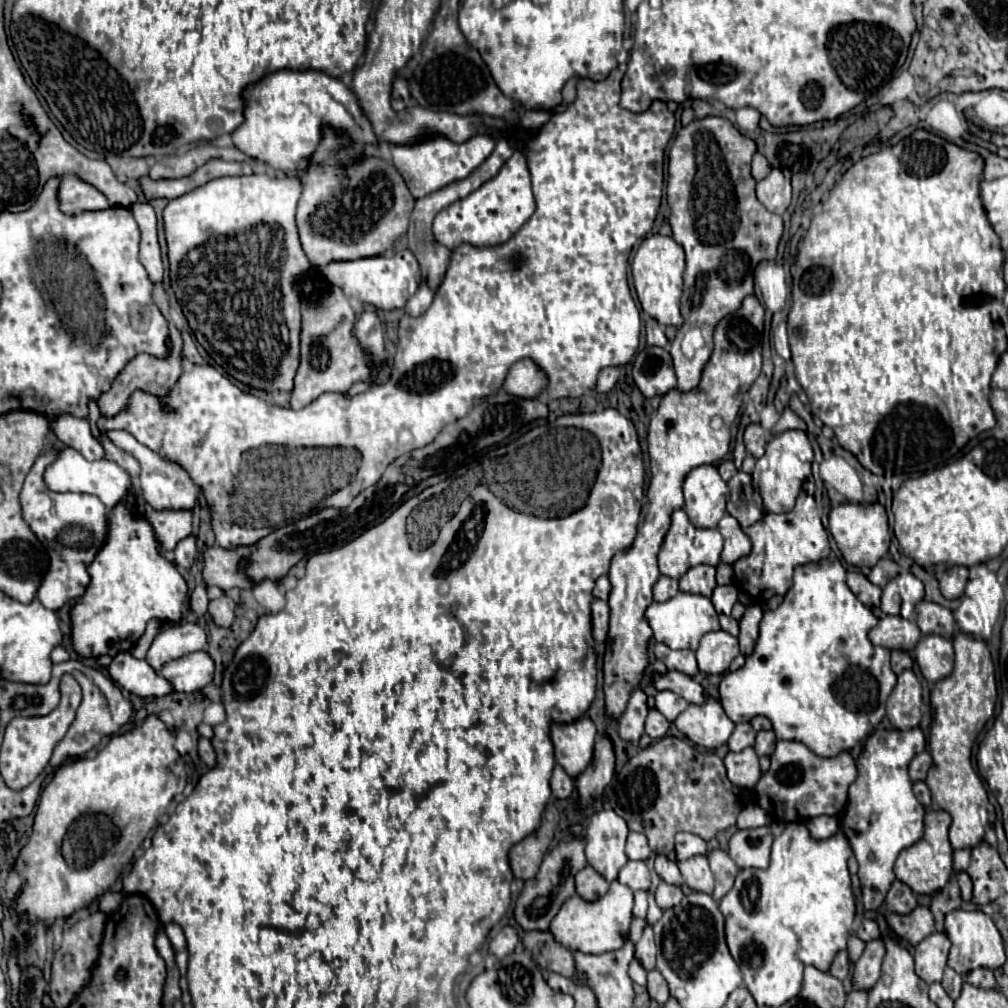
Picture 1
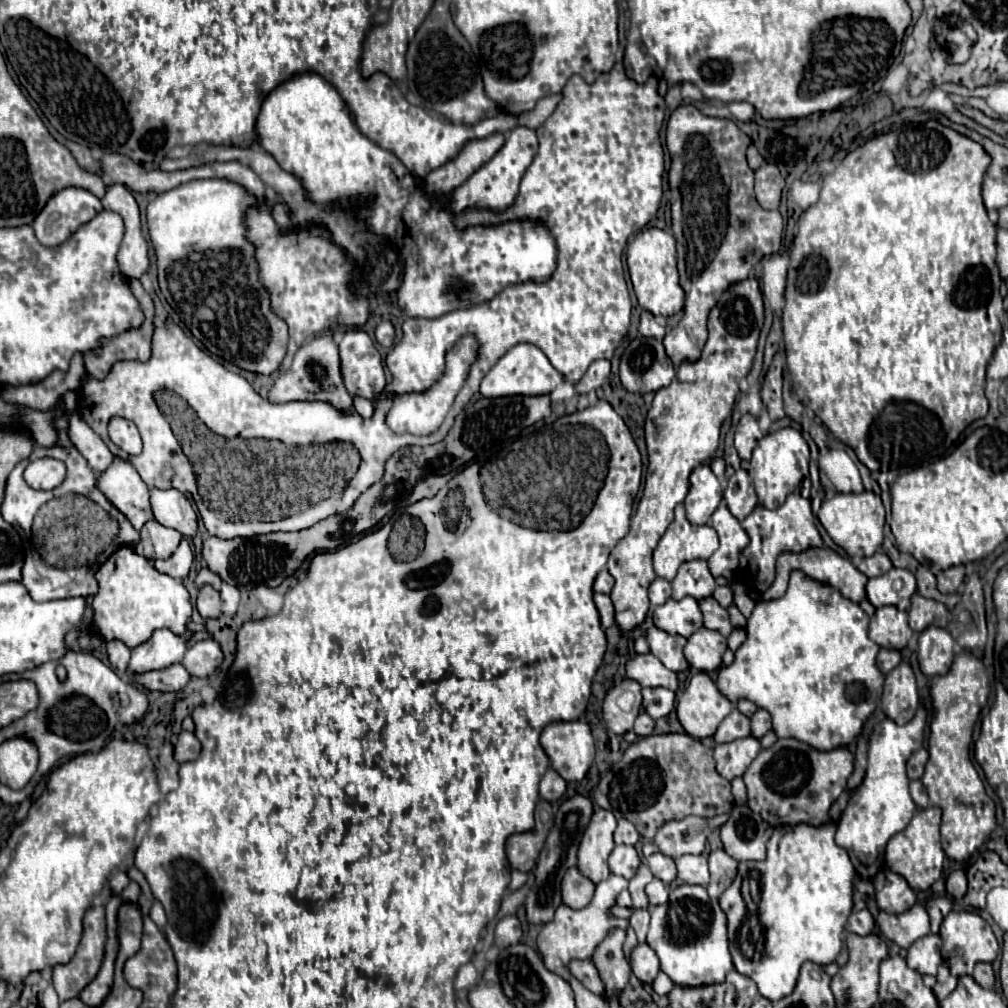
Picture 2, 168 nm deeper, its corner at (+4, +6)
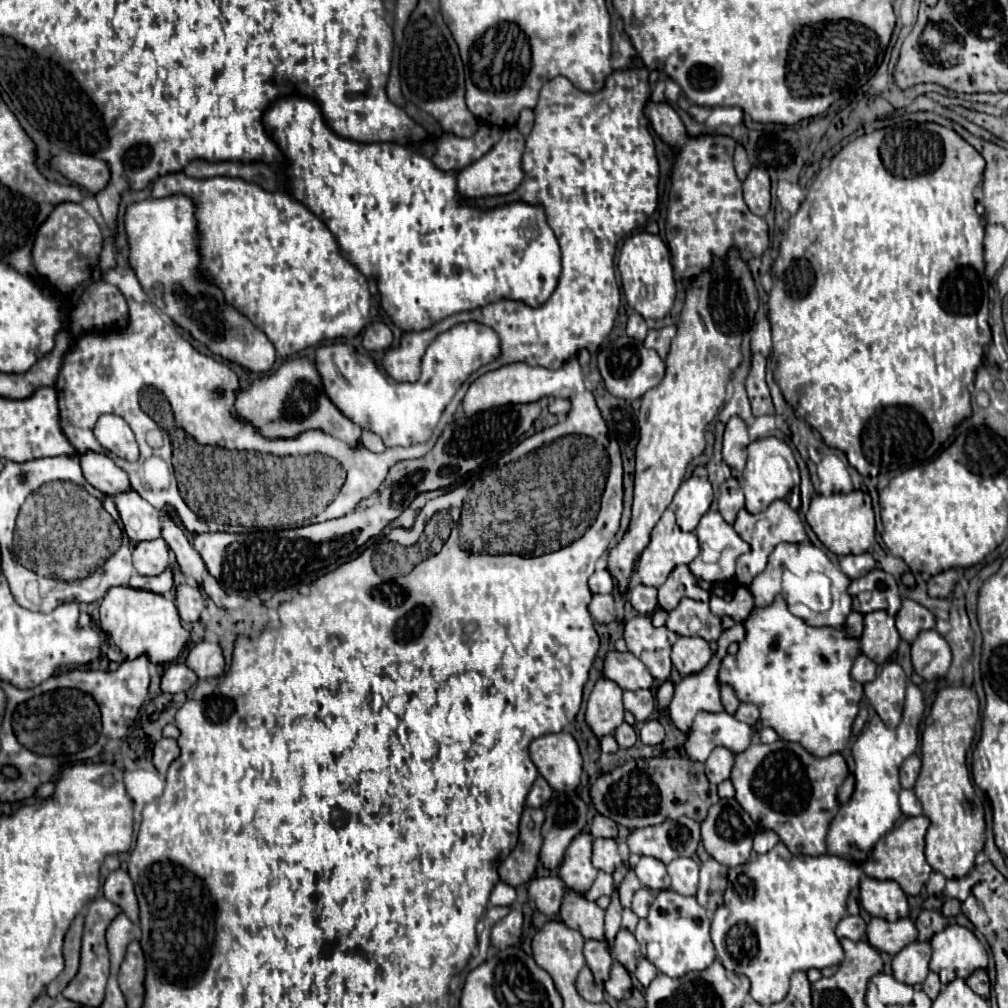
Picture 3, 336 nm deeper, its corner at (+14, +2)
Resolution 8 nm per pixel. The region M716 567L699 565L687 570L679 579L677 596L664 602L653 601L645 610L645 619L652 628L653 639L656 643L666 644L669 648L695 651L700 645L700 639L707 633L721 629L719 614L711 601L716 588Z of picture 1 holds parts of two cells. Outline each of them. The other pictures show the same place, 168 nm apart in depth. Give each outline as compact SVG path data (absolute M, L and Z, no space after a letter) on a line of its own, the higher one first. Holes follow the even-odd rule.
M693 566L679 579L679 591L711 598L714 588L717 586L715 574L716 567Z
M678 591L677 596L664 602L653 601L645 610L645 619L652 628L656 643L666 644L669 648L695 651L700 645L700 639L707 633L721 629L719 614L712 604L711 598L690 592Z

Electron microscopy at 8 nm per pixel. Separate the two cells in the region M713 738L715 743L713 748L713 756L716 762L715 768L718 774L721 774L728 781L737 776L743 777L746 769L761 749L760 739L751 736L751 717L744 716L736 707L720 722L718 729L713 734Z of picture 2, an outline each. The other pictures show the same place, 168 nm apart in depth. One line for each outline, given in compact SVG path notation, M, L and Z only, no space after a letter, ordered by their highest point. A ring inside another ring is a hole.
M734 707L732 712L720 722L718 729L713 734L715 745L732 742L751 736L751 717L744 716Z
M754 736L715 745L713 756L718 774L721 774L728 781L737 776L743 777L760 749L760 739Z

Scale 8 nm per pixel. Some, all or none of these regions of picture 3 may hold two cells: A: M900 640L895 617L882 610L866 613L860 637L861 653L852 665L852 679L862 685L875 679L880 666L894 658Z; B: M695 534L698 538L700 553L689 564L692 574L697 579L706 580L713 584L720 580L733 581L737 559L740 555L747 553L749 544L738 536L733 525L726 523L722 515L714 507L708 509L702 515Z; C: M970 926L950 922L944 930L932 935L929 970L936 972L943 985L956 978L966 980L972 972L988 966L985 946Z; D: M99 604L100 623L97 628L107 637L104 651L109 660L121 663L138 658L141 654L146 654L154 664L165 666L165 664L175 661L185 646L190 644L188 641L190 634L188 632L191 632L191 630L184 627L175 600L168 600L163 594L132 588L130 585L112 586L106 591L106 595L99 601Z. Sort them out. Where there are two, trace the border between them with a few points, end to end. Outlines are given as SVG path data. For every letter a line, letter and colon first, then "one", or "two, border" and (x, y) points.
A: two, border (861, 653), (867, 655), (879, 666)
B: one
C: one
D: one

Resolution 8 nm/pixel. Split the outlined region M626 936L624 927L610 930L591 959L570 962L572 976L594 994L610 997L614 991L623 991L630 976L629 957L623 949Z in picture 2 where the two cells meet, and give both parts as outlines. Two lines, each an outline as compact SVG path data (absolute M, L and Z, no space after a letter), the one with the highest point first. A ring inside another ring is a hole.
M624 927L610 930L591 956L606 988L605 997L610 997L614 991L623 991L628 985L630 962L623 949L626 936Z
M574 959L573 962L570 962L569 970L572 976L577 978L587 990L594 994L605 995L606 988L600 979L596 965L592 963L591 959Z

